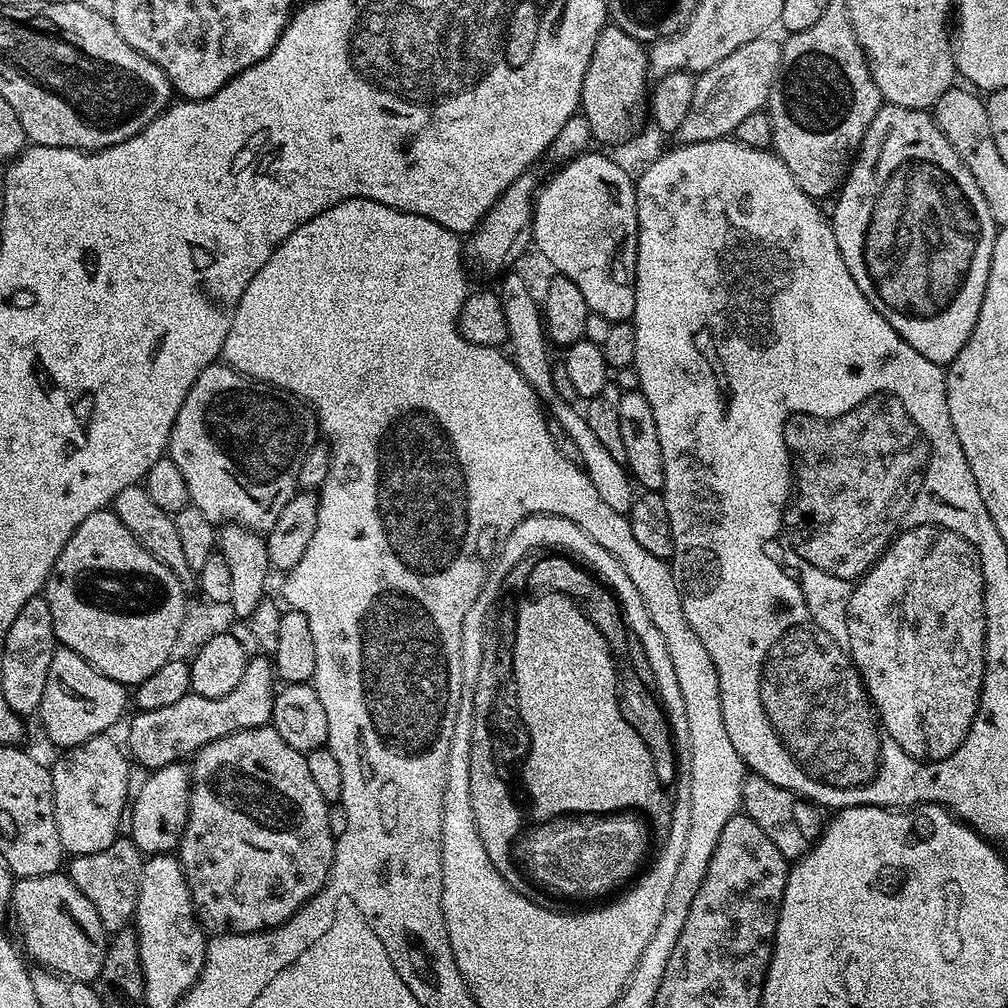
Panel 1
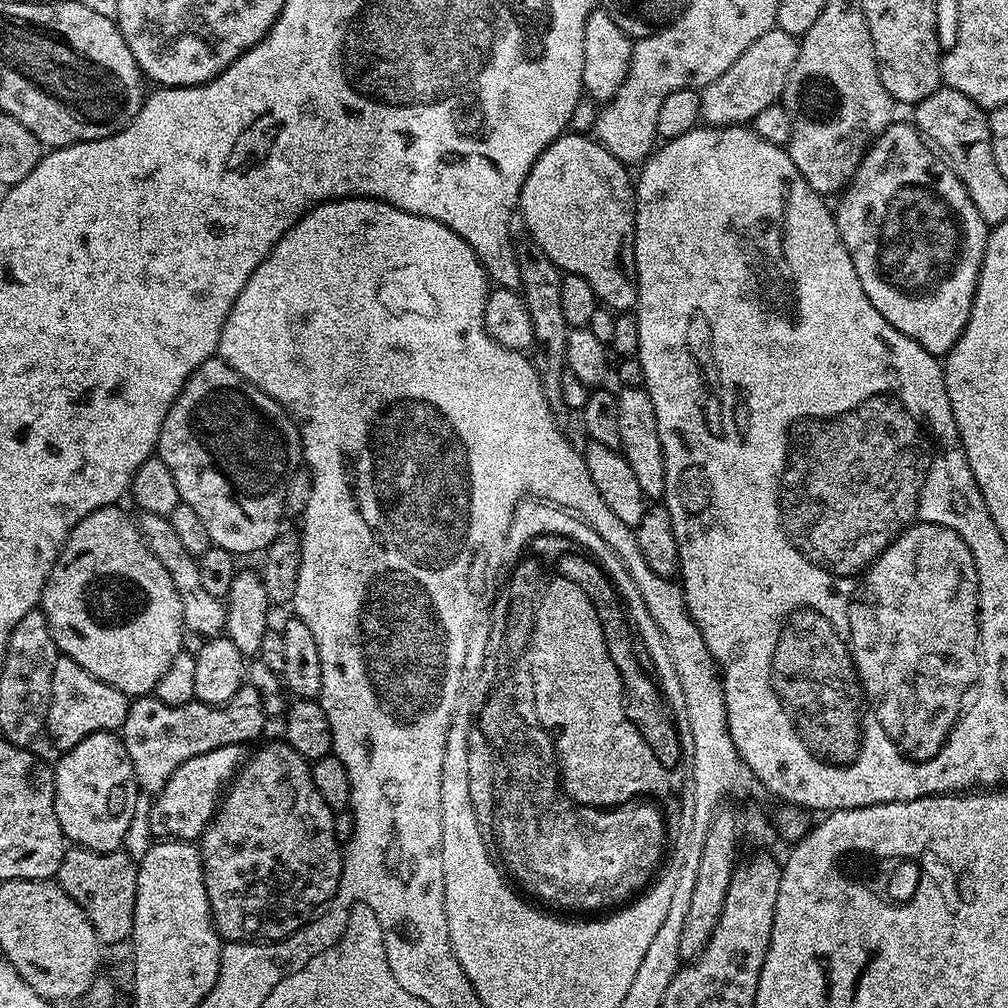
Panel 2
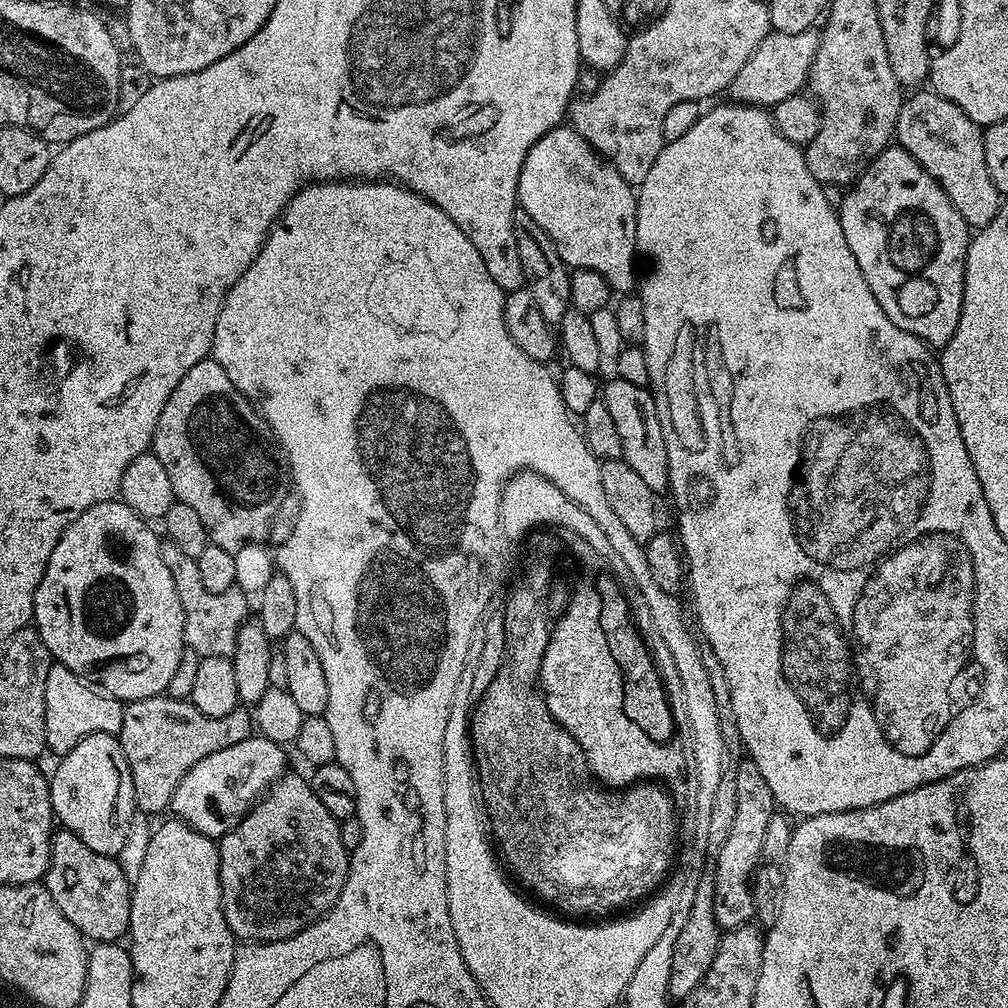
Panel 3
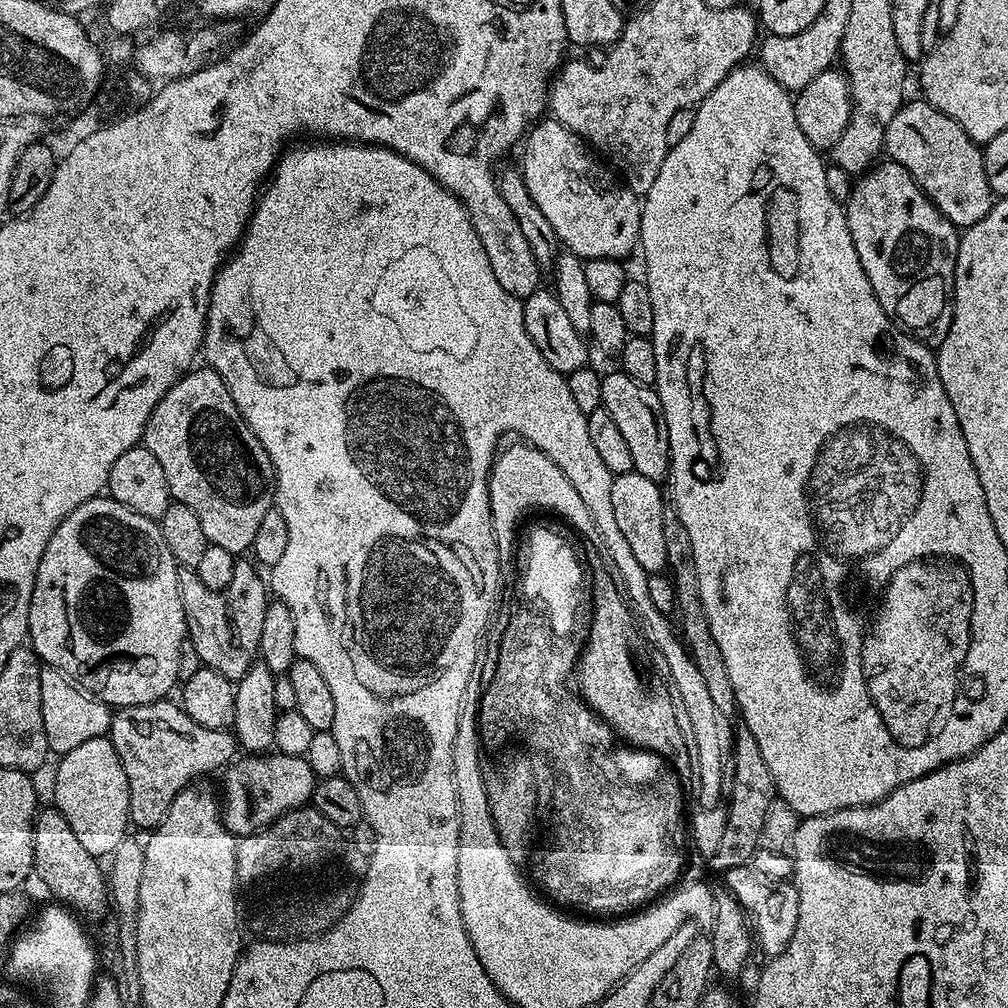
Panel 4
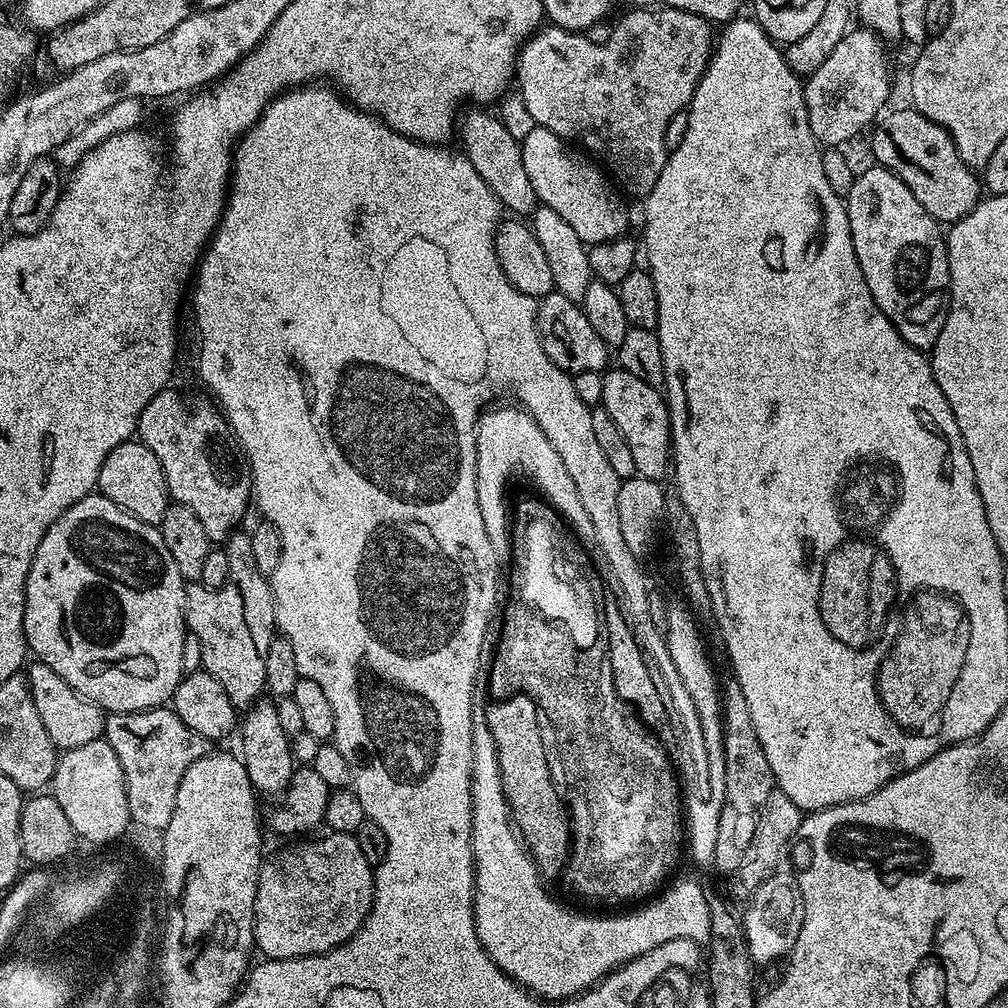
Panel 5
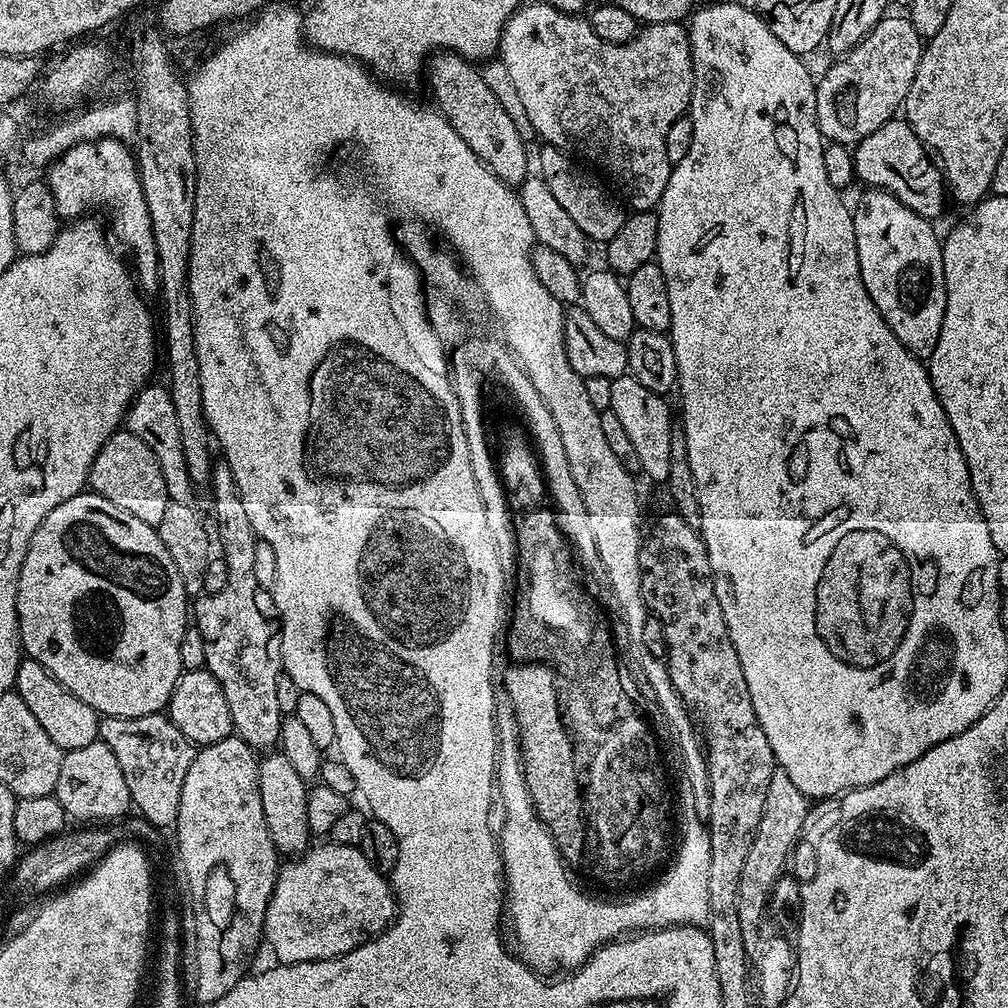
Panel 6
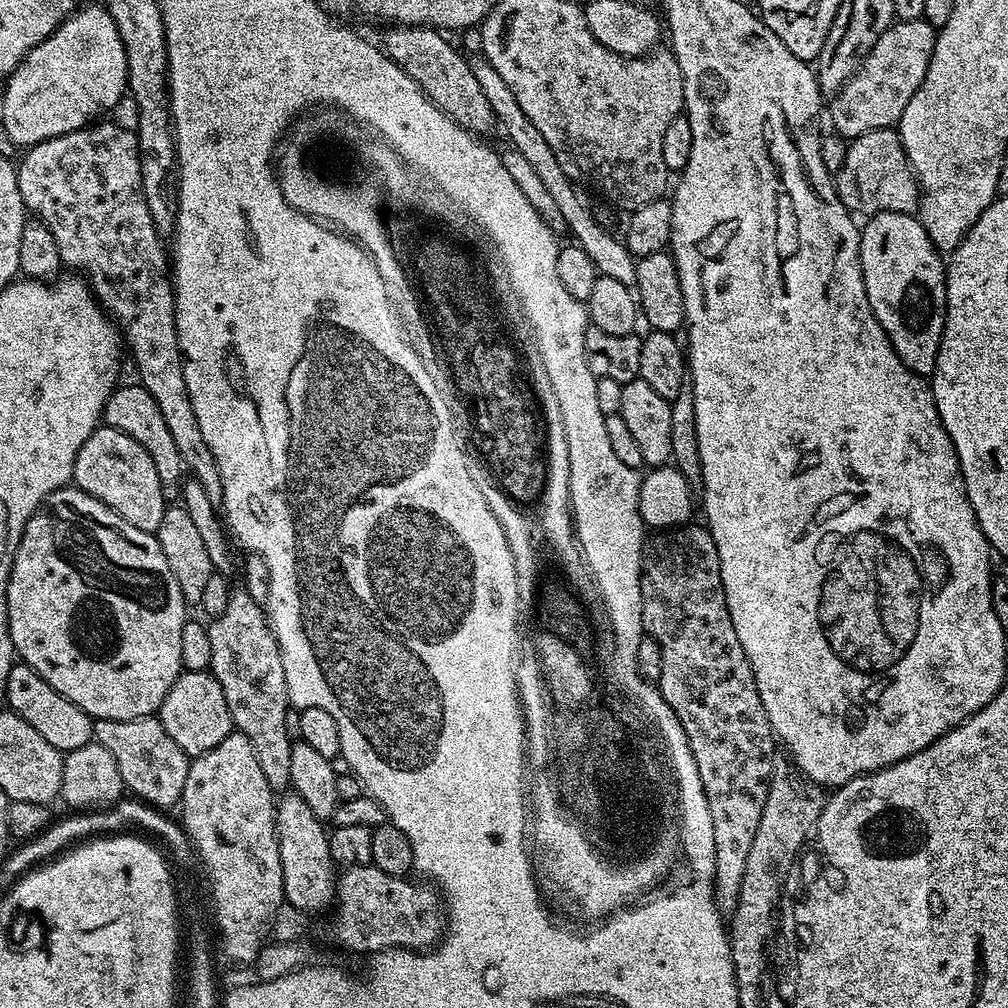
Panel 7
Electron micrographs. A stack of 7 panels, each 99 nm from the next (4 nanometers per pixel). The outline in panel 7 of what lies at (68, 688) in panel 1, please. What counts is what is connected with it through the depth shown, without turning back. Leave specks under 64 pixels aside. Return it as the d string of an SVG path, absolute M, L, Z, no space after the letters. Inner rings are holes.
M17 662L12 665L10 678L6 678L6 694L3 699L11 711L26 718L26 722L30 722L30 726L34 726L34 730L38 730L38 734L42 734L42 738L46 738L46 742L50 742L50 746L57 748L61 754L93 743L92 717L74 706L70 698L62 698L62 694L58 694L58 690L54 690L54 686L50 686L50 682L46 682L46 678L42 678L42 674L38 674L29 664Z

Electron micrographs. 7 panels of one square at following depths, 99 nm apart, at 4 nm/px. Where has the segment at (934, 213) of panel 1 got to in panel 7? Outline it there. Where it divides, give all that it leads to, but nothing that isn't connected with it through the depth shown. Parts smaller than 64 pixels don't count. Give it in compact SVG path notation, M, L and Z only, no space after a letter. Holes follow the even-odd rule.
M877 212L863 222L865 224L860 228L860 265L866 286L866 298L870 298L870 306L882 330L886 330L890 342L896 347L898 358L902 358L910 371L925 378L931 377L938 358L940 339L944 333L948 305L944 285L945 261L915 215L907 212Z

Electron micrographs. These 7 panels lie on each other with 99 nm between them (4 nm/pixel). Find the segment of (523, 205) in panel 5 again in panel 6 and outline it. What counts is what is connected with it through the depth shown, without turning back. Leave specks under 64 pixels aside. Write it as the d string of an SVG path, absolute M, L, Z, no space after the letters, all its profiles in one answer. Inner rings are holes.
M443 50L433 52L426 61L426 80L432 87L432 96L436 99L435 111L447 120L448 125L474 150L476 157L485 164L499 180L509 186L519 186L529 179L528 152L524 149L524 140L520 137L520 128L516 120L504 109L496 92L484 81L477 65L455 52Z

